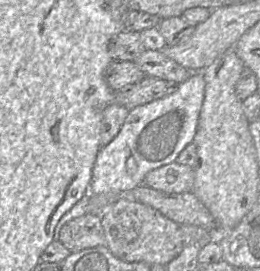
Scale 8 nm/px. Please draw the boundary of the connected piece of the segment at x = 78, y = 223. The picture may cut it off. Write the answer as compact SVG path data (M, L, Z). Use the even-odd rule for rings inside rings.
M87 212L71 219L62 227L58 241L71 253L105 245L101 215Z

